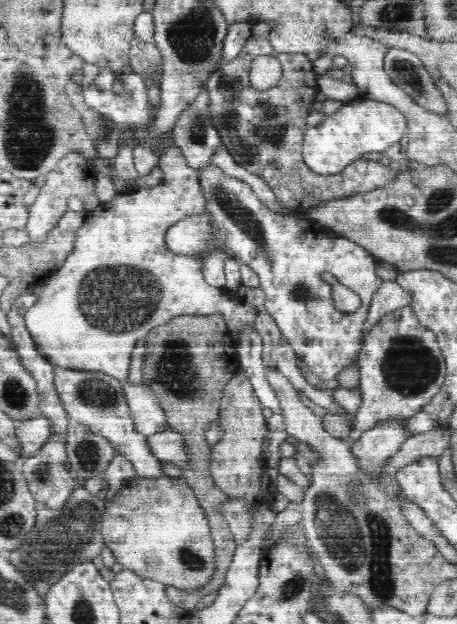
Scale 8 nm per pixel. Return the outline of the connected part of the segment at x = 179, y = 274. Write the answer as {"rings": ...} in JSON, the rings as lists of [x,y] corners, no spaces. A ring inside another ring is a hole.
{"rings":[[[171,134],[167,136],[158,167],[161,181],[157,185],[142,186],[127,194],[117,194],[93,209],[83,227],[77,231],[73,251],[56,270],[32,289],[32,295],[37,297],[37,301],[25,312],[24,321],[33,340],[34,350],[54,368],[100,371],[121,381],[129,380],[135,342],[145,338],[153,327],[165,323],[171,316],[205,316],[221,310],[229,331],[240,331],[243,322],[251,325],[254,322],[255,308],[251,304],[206,282],[200,257],[175,252],[167,246],[165,237],[169,227],[183,216],[206,209],[198,170],[189,166]]]}

